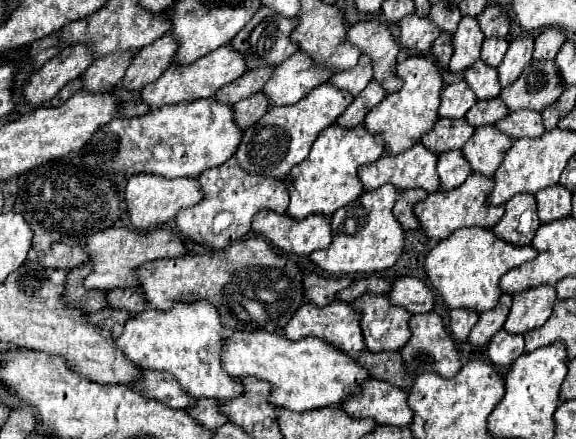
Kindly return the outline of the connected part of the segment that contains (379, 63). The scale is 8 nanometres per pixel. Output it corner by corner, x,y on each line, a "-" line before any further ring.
358,22
348,28
346,38
352,46
360,48
362,54
370,56
372,68
374,68
374,80
390,94
402,86
402,80
394,76
396,68
396,56
398,56
398,44
392,38
386,24
380,22

